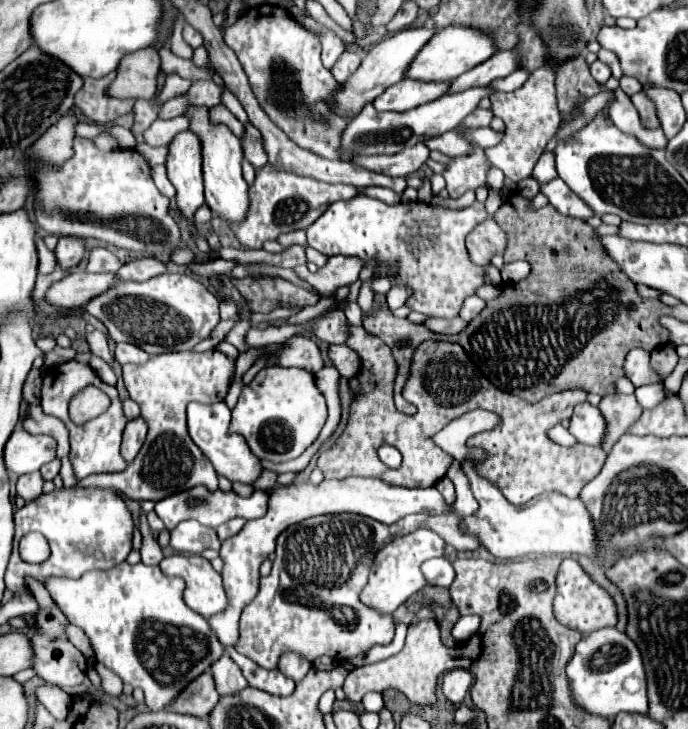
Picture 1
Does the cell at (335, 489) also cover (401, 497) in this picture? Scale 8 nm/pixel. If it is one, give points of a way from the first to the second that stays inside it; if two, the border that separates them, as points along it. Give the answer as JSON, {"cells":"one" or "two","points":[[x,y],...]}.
{"cells":"one","points":[[368,493]]}

